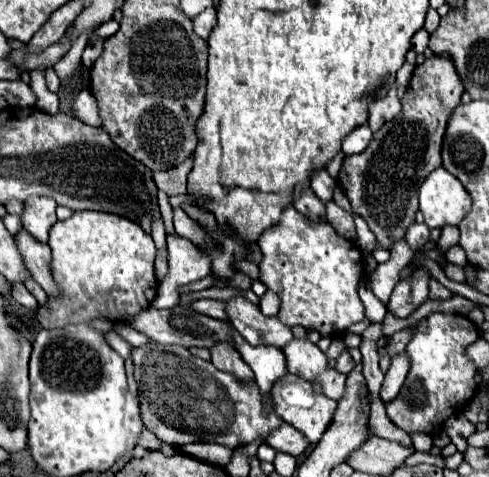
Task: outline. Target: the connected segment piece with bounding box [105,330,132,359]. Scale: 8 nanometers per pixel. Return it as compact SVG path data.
M114 330L105 334L108 345L114 349L120 356L127 359L131 355L132 347Z

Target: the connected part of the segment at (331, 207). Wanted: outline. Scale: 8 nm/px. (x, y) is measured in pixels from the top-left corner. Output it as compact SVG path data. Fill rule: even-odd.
M330 200L330 204L326 204L326 212L328 212L326 220L336 228L336 232L340 236L344 236L346 240L354 242L356 240L356 228L354 228L352 216L346 210L342 210L334 200Z

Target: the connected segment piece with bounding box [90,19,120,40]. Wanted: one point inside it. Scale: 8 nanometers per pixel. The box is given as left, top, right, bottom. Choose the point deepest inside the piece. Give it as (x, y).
(109, 28)

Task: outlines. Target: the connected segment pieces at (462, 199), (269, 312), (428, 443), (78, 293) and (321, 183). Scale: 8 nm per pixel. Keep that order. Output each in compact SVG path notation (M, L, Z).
M444 168L434 170L420 186L420 212L428 228L460 224L470 206L472 198L462 182Z
M266 290L266 294L264 294L262 300L260 300L260 308L262 308L262 312L264 312L266 316L276 316L280 304L282 304L282 302L278 300L278 294L276 294L276 292L270 292L270 290Z
M413 433L410 437L415 449L419 452L429 452L433 446L433 437L425 433Z
M74 212L68 220L50 228L52 274L62 292L60 300L50 298L50 308L38 308L44 328L64 328L66 324L108 318L122 322L148 308L156 296L154 240L134 222L104 212Z
M322 168L322 170L314 170L314 174L312 174L312 178L310 178L310 188L314 190L314 194L316 194L322 202L326 202L326 200L332 198L334 184L336 184L336 180L334 180L324 168Z

